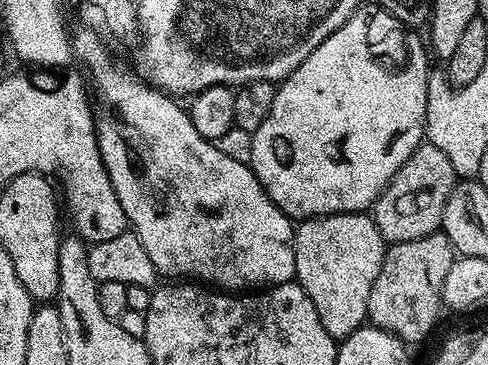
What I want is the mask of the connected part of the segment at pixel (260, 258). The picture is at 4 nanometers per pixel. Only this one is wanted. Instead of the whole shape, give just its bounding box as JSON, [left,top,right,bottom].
[72,29,296,291]

